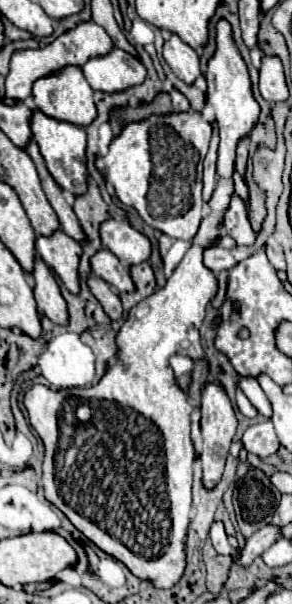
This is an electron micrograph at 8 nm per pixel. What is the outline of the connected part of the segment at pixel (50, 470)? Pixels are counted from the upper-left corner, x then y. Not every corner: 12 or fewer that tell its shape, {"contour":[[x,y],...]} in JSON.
{"contour":[[227,20],[207,64],[217,186],[91,388],[25,394],[43,490],[131,574],[185,570],[191,404],[237,142],[259,122]]}

